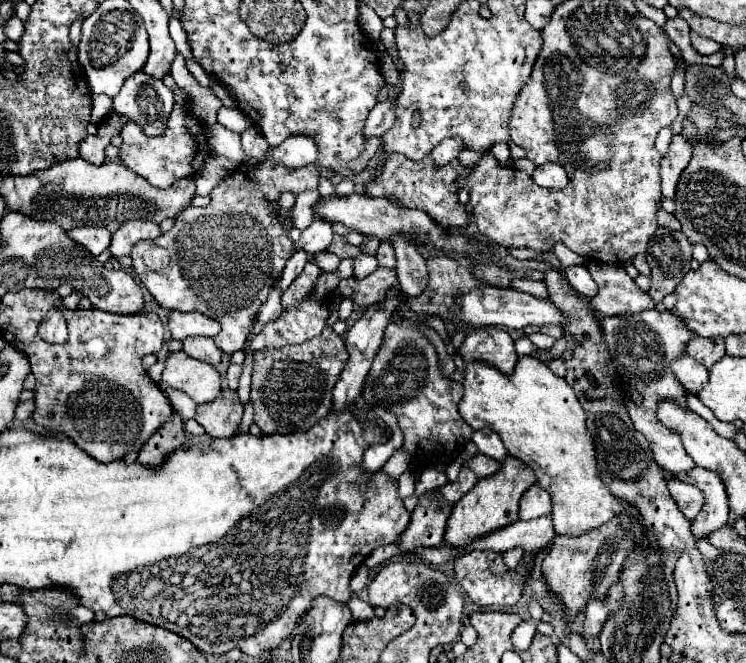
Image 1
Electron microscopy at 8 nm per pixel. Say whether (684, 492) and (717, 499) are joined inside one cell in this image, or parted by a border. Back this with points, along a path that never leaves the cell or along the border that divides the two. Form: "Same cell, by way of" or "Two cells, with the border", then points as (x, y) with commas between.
Two cells, with the border (678, 476), (679, 480), (698, 487), (703, 493), (702, 508), (698, 515), (696, 515), (696, 518), (691, 520)

